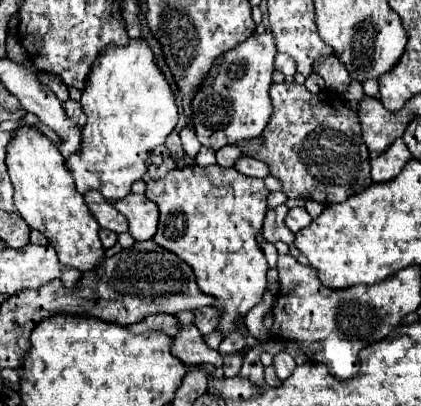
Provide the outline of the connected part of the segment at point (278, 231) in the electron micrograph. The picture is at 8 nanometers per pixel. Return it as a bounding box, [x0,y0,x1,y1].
[263,204,295,244]

